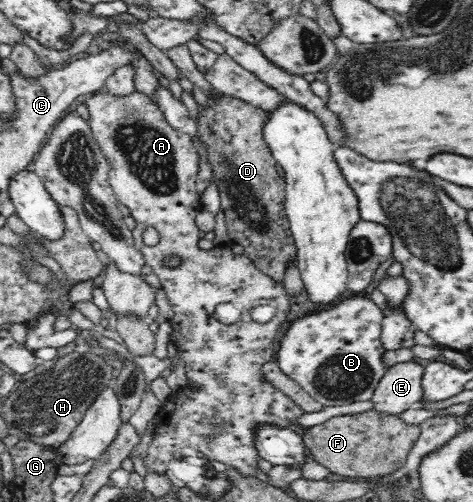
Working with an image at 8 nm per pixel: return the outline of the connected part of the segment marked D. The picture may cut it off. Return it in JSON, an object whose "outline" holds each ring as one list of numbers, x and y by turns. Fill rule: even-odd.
{"outline":[[219,91,207,95,205,106,198,104,196,109,192,138,205,149,206,163,211,168,212,184,219,194,227,233,231,241,244,246,244,256,251,260,255,268,273,280,283,283,285,264,295,261,297,247,283,206,286,195,283,186,286,182,275,171,276,160,263,138,262,126,268,117,268,111]]}

